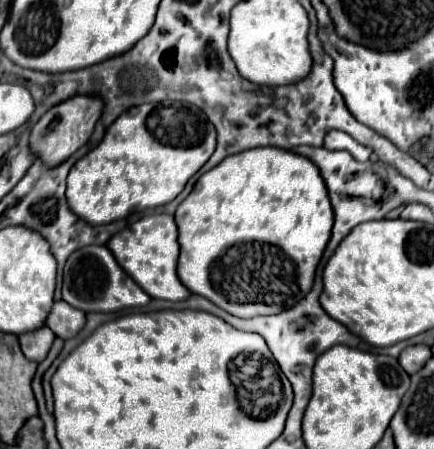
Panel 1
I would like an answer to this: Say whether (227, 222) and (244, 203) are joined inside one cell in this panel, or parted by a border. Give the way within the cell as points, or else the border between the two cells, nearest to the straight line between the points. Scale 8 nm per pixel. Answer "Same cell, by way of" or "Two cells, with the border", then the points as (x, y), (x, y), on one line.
Same cell, by way of (237, 213)

